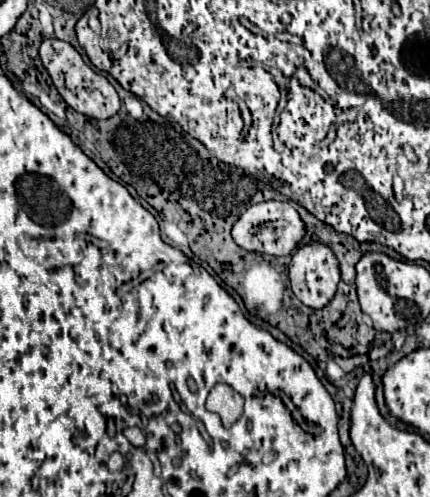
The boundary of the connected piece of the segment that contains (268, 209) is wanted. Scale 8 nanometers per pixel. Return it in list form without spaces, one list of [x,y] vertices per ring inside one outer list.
[[[278,200],[250,206],[232,226],[232,238],[240,248],[270,256],[290,254],[296,248],[296,244],[302,240],[302,236],[304,236],[304,224],[298,212],[288,202],[278,202]]]

